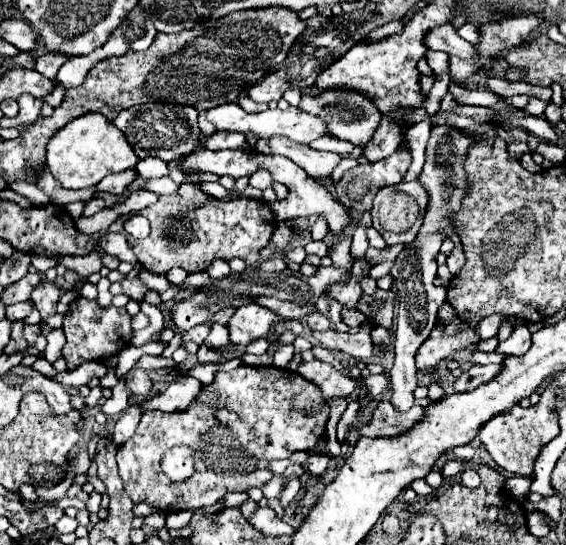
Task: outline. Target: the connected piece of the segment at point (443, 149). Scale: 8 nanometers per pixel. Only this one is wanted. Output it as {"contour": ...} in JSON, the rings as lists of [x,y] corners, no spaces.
{"contour":[[[436,124],[432,126],[432,136],[426,146],[426,164],[418,182],[426,186],[430,194],[430,206],[426,210],[426,218],[418,238],[414,242],[404,244],[404,250],[398,254],[392,266],[392,278],[398,292],[398,322],[396,322],[396,340],[394,340],[394,368],[390,370],[390,386],[392,398],[390,402],[398,410],[410,410],[414,406],[414,390],[418,388],[418,368],[414,362],[414,354],[422,346],[422,342],[430,336],[438,308],[446,302],[446,290],[438,290],[432,280],[436,278],[436,254],[440,246],[450,234],[456,234],[454,222],[446,222],[450,214],[456,214],[462,208],[462,194],[466,194],[466,170],[462,170],[462,162],[466,160],[466,150],[474,144],[474,136],[466,134],[464,130],[450,126],[450,124]]]}

